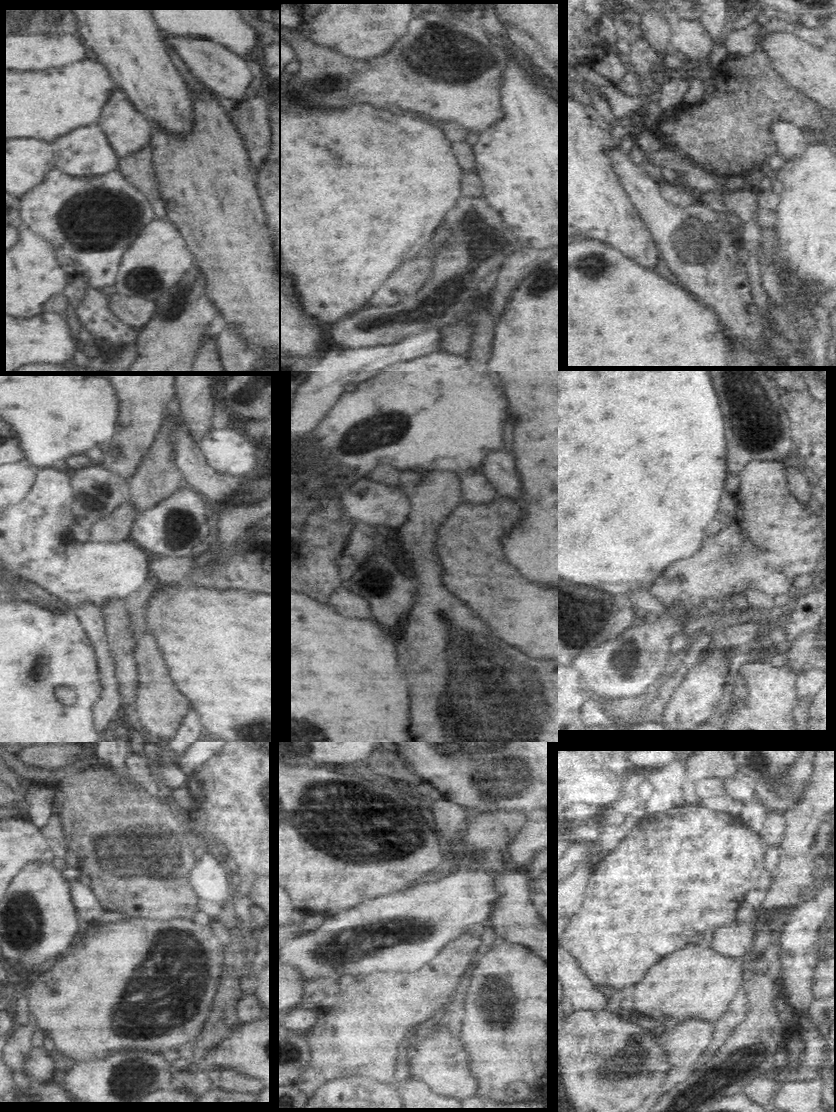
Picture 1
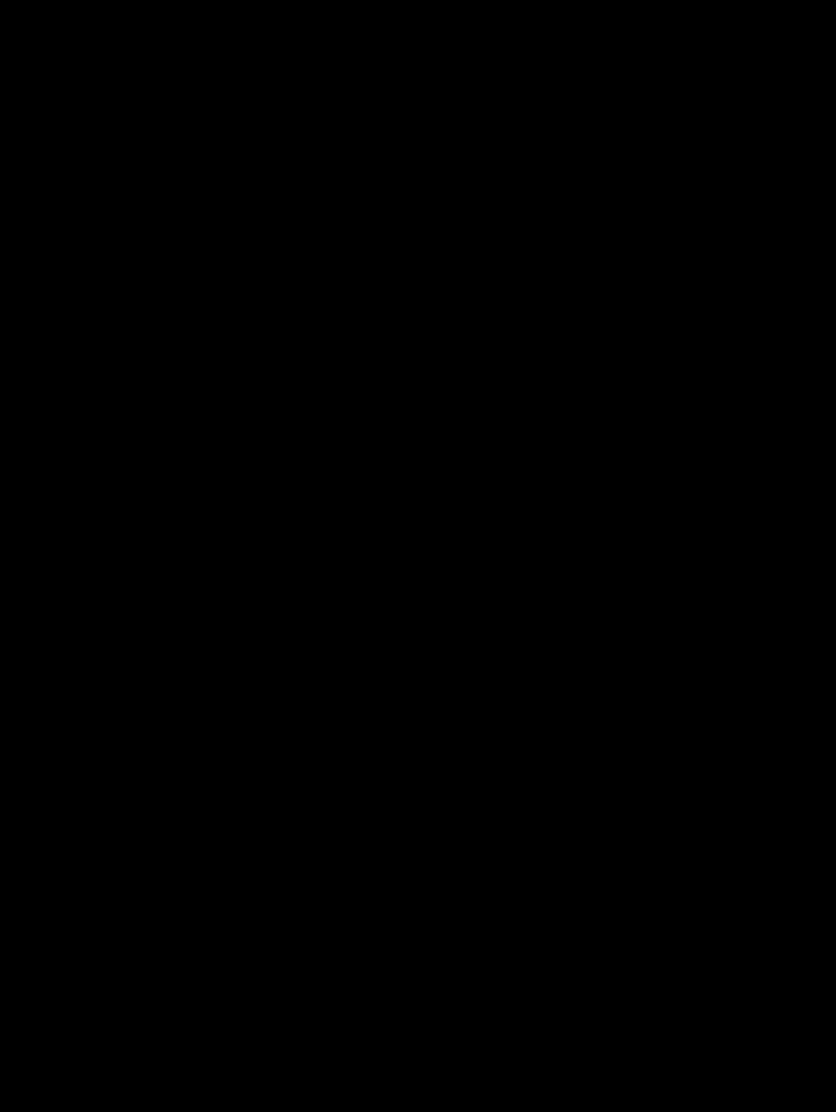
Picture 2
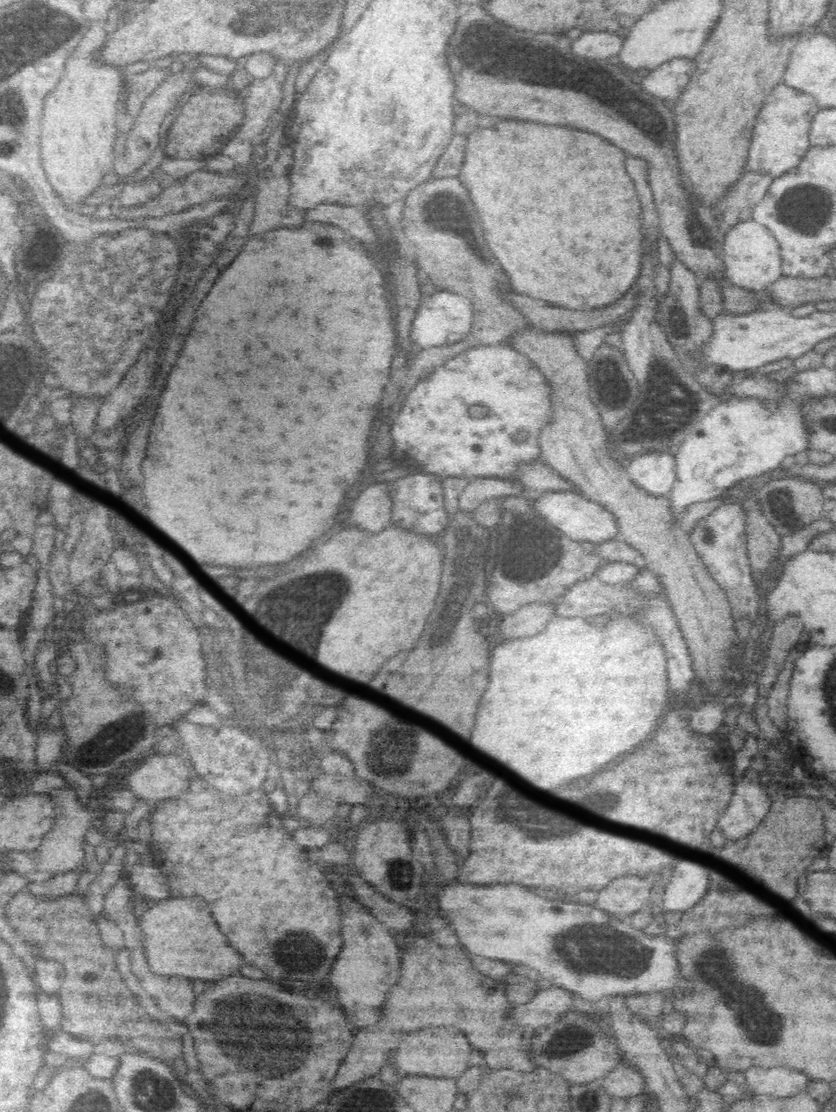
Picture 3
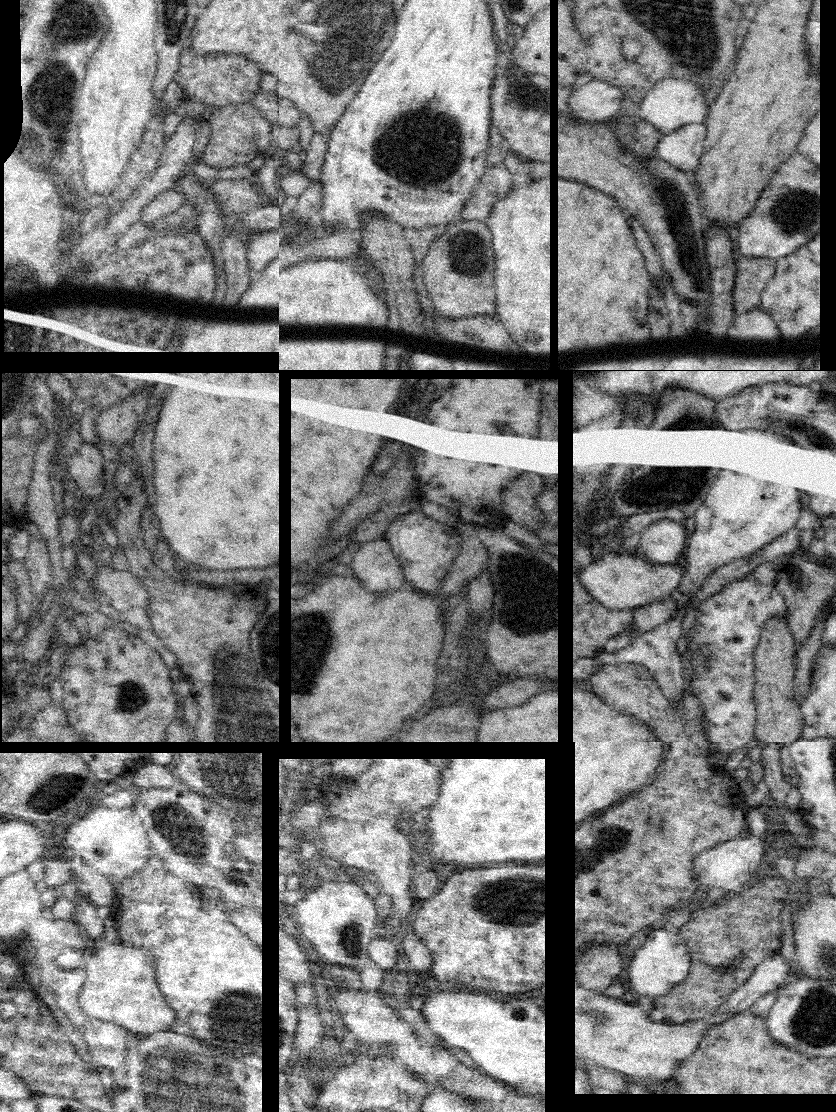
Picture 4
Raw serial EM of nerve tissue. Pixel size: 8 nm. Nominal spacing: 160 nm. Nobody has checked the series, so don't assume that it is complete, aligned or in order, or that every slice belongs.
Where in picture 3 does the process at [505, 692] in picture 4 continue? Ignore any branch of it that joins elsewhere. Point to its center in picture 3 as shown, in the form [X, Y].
[532, 619]

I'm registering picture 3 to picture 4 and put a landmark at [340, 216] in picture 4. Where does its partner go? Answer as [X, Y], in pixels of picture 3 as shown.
[320, 177]

